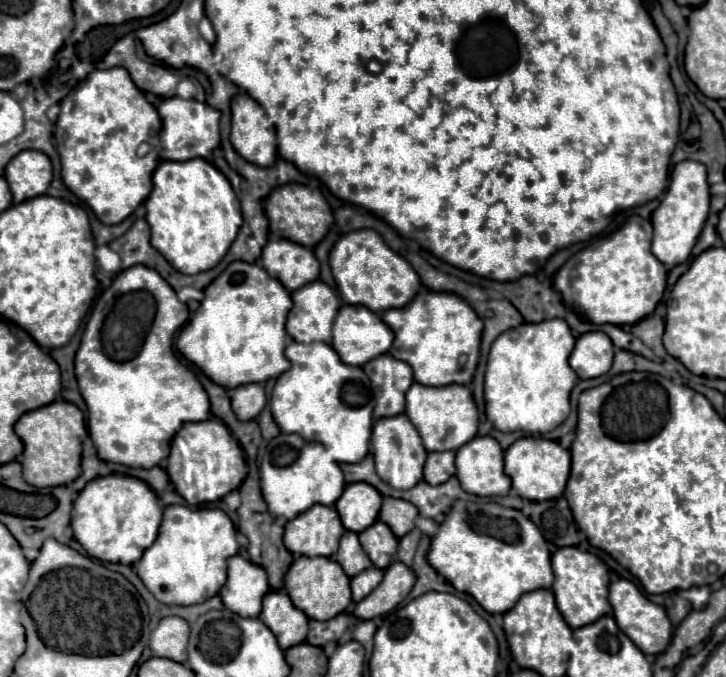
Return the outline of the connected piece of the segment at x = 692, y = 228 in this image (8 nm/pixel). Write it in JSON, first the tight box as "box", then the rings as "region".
{"box":[651,161,709,267],"region":[[[681,161],[671,171],[671,183],[669,189],[661,201],[661,205],[653,211],[651,223],[655,229],[653,235],[653,255],[665,265],[675,267],[679,263],[685,263],[691,255],[691,249],[703,229],[703,223],[709,213],[709,183],[707,183],[707,169],[705,165],[697,161]]]}

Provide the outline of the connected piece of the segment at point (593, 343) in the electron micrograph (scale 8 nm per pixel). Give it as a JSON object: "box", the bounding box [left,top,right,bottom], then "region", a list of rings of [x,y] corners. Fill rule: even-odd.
{"box":[569,331,615,379],"region":[[[591,331],[577,339],[577,345],[569,357],[569,365],[579,379],[601,377],[611,369],[615,347],[603,331]]]}

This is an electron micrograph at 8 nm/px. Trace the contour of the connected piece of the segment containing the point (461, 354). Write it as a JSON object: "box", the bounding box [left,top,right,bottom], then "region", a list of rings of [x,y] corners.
{"box":[381,291,483,385],"region":[[[423,291],[419,293],[407,307],[401,309],[387,309],[381,313],[381,319],[393,329],[395,341],[391,347],[391,355],[399,361],[405,361],[413,369],[413,379],[421,385],[467,385],[473,379],[477,359],[479,359],[479,341],[481,341],[481,331],[483,323],[471,309],[471,305],[451,293],[433,293],[433,291]]]}

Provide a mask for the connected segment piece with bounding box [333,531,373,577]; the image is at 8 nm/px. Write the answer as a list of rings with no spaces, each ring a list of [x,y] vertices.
[[[347,531],[343,537],[341,537],[341,543],[339,543],[339,551],[335,553],[333,557],[349,577],[355,577],[357,573],[373,567],[373,563],[369,561],[369,557],[365,555],[365,551],[361,549],[361,543],[357,539],[357,533],[351,533]]]

